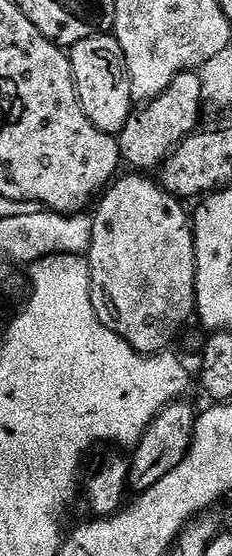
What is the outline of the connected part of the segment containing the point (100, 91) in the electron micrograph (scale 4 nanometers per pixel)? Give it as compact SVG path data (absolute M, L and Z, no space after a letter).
M113 35L80 39L80 43L69 46L68 56L72 63L72 75L84 115L100 131L119 134L124 131L136 102L130 86L130 73L126 70L126 52Z

